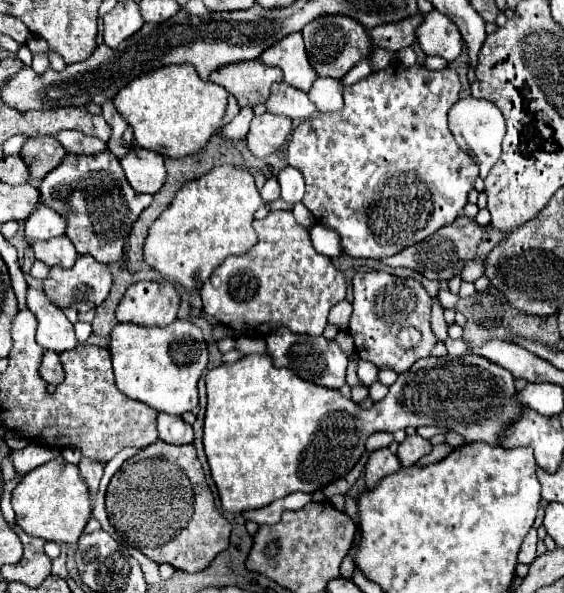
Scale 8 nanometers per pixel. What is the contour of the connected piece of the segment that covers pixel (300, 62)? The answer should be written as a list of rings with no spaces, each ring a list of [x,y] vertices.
[[[288,34],[274,46],[266,48],[258,60],[264,66],[280,68],[284,74],[284,82],[302,92],[308,92],[312,82],[318,78],[318,74],[312,70],[308,62],[302,34]]]

